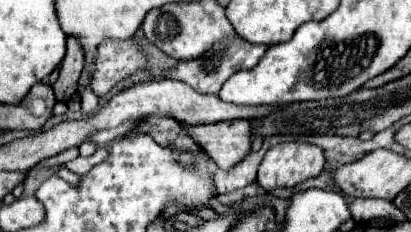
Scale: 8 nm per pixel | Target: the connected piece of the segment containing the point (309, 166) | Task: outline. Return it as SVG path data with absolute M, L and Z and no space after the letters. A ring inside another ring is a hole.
M281 143L271 147L257 173L257 183L265 191L285 187L291 189L305 179L317 177L325 169L323 149L307 143Z

